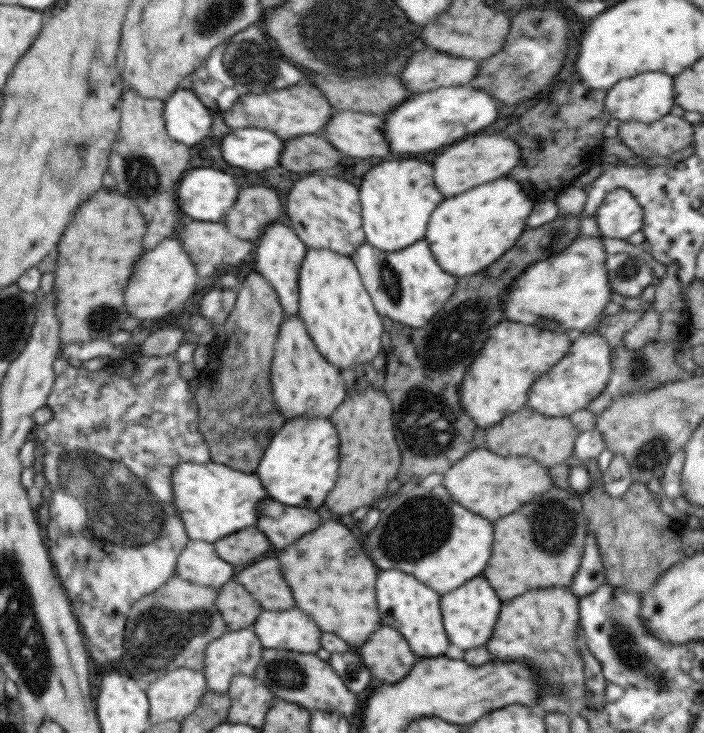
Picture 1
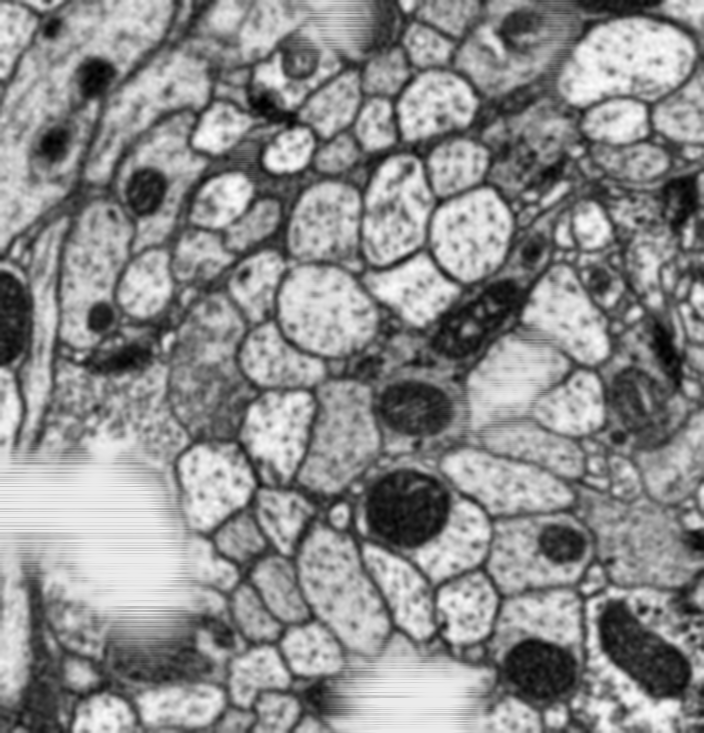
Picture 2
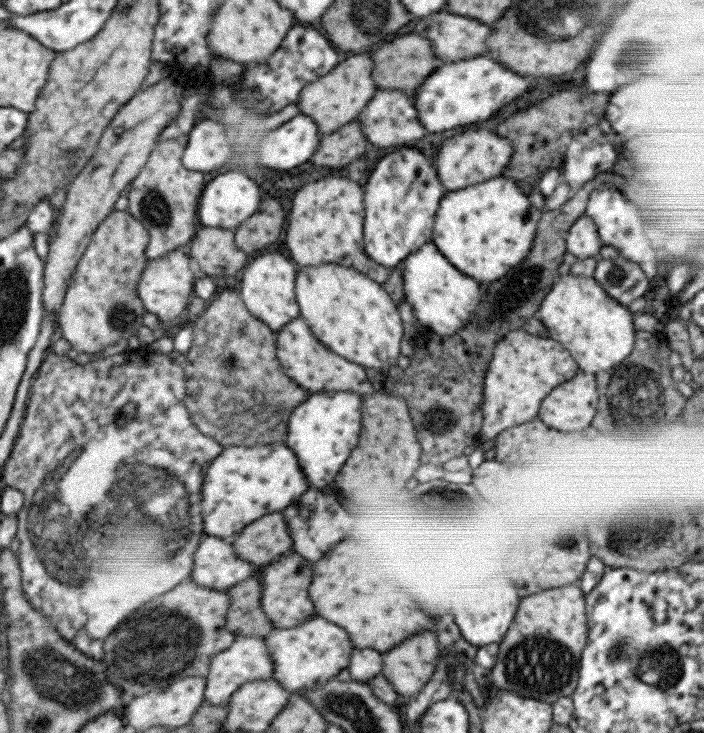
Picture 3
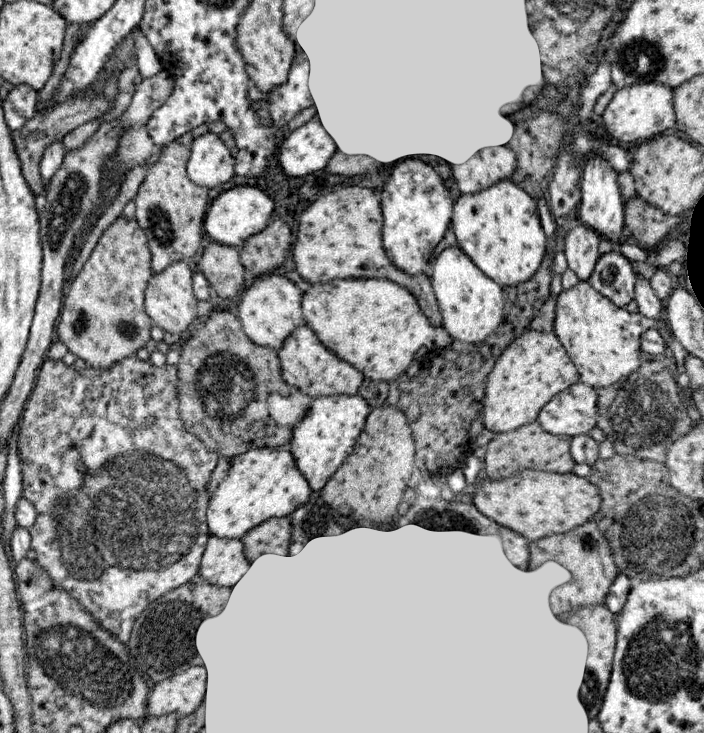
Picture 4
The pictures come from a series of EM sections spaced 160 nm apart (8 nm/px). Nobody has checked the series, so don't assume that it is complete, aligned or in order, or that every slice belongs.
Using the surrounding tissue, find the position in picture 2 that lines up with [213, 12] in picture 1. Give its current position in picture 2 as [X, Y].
[271, 10]

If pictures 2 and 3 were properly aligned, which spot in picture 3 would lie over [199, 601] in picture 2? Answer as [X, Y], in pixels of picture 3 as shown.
[184, 601]

